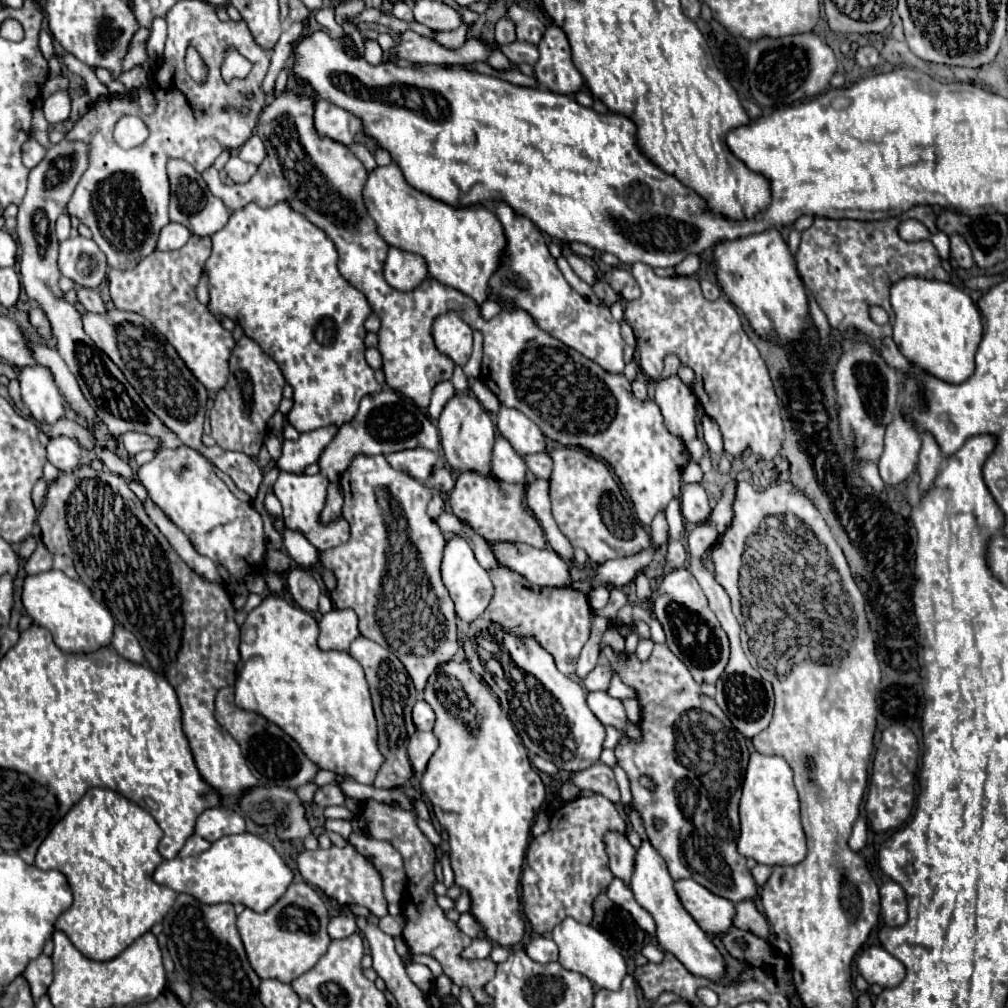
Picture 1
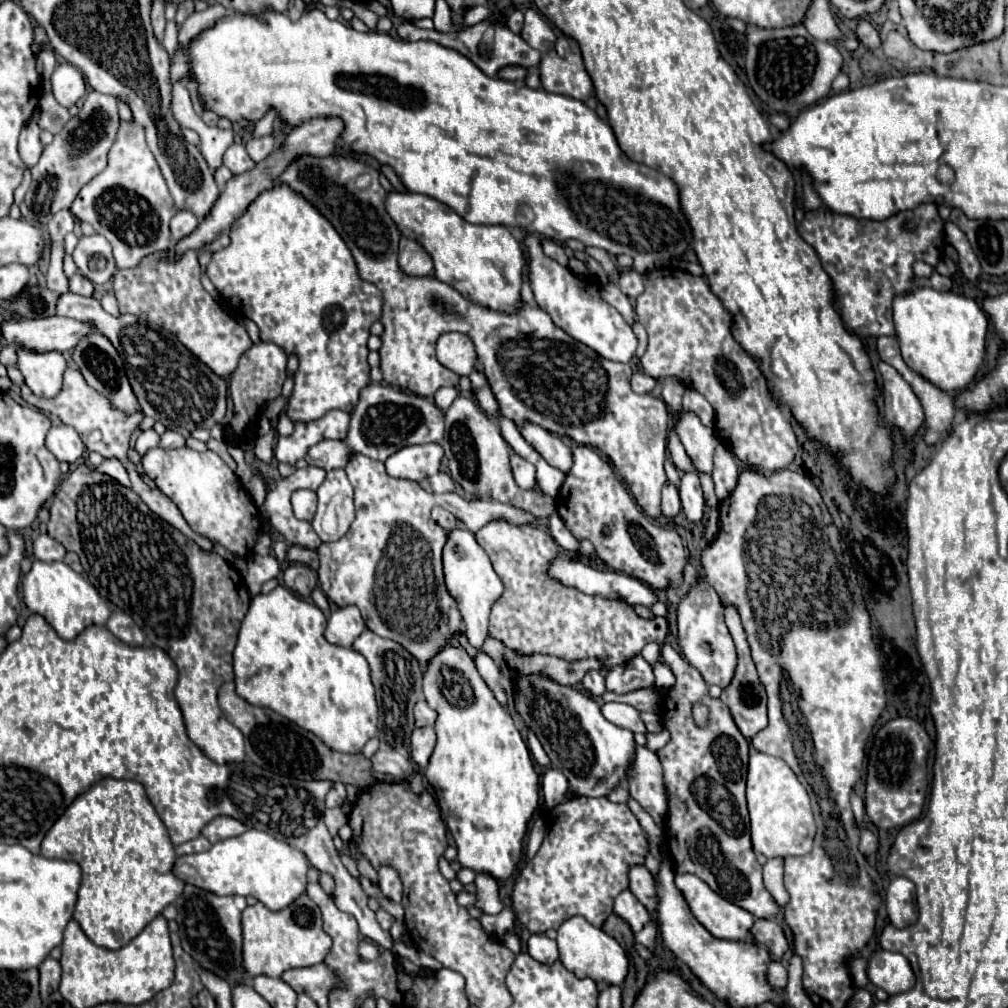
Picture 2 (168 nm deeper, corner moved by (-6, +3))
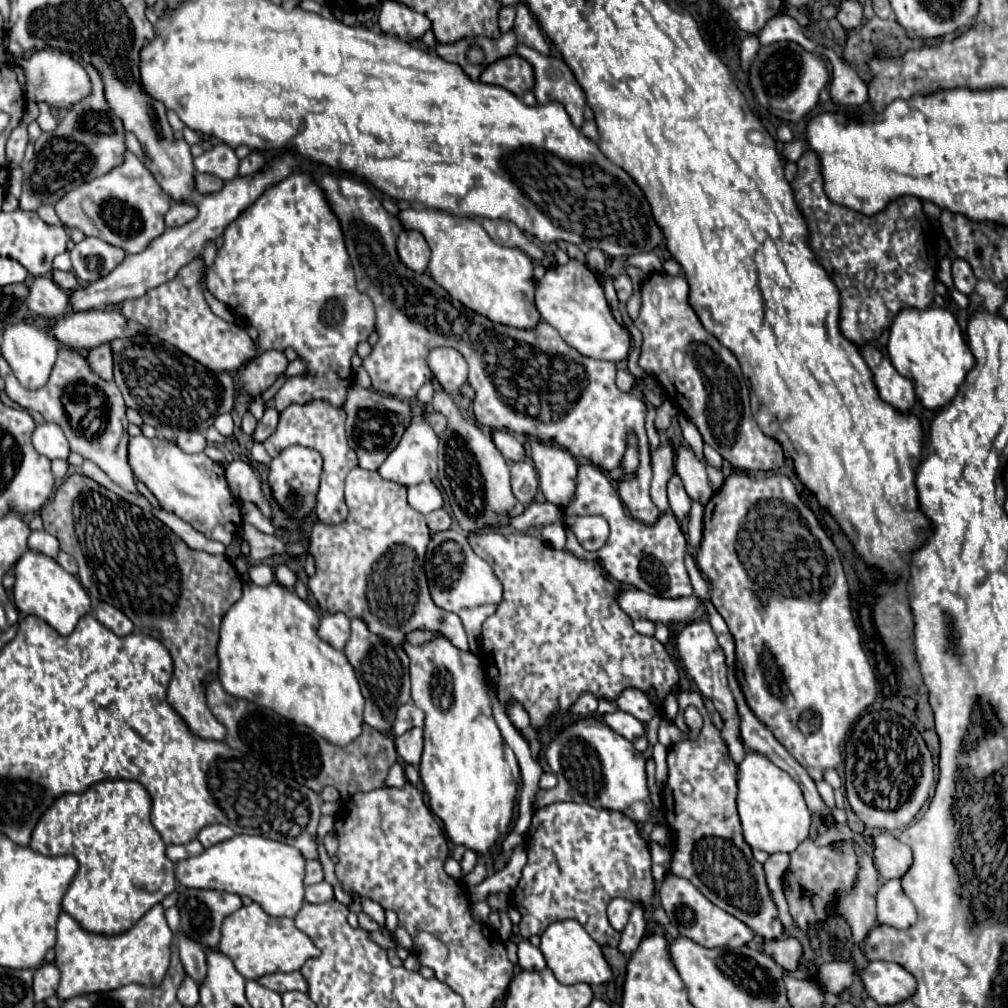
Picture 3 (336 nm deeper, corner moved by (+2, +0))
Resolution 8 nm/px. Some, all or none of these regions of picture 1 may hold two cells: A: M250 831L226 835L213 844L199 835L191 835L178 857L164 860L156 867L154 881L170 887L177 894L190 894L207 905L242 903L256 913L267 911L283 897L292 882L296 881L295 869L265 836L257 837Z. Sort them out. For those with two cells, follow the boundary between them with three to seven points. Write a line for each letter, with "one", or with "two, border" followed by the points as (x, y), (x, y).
A: two, border (210, 844), (199, 854), (179, 855)

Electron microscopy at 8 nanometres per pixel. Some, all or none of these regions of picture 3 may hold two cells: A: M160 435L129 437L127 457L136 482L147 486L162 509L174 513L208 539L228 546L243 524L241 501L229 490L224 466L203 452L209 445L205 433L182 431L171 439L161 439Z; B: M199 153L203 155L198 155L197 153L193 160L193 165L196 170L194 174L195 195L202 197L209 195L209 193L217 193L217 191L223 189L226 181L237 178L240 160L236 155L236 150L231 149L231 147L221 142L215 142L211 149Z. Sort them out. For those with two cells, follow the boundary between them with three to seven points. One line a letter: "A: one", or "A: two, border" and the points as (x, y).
A: two, border (175, 437), (174, 439), (178, 445), (187, 452), (202, 452)
B: two, border (196, 172), (207, 172), (219, 176), (225, 181)

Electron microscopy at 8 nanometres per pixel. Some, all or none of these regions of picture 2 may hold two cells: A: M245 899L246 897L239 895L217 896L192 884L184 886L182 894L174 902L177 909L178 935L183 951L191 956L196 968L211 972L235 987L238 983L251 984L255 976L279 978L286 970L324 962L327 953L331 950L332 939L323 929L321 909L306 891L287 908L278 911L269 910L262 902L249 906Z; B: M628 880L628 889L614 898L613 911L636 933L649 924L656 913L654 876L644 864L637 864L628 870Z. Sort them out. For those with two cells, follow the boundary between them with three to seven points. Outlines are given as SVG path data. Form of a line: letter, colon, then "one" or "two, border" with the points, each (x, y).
A: two, border (248, 905), (241, 913), (241, 957), (242, 965), (251, 979)
B: two, border (628, 888), (634, 897), (653, 916)

